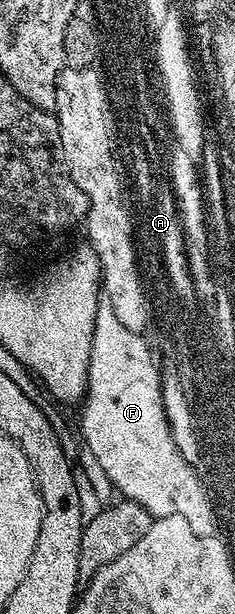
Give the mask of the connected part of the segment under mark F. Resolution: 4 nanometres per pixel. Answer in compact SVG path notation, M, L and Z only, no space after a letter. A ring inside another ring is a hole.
M100 285L87 371L87 394L81 401L83 413L79 416L83 440L91 451L88 452L90 459L101 462L120 497L155 512L183 512L199 528L208 529L209 518L198 517L203 509L203 494L198 490L189 464L177 450L167 411L163 409L166 399L161 378L162 351L119 319L113 303L109 304L107 300L107 291Z

